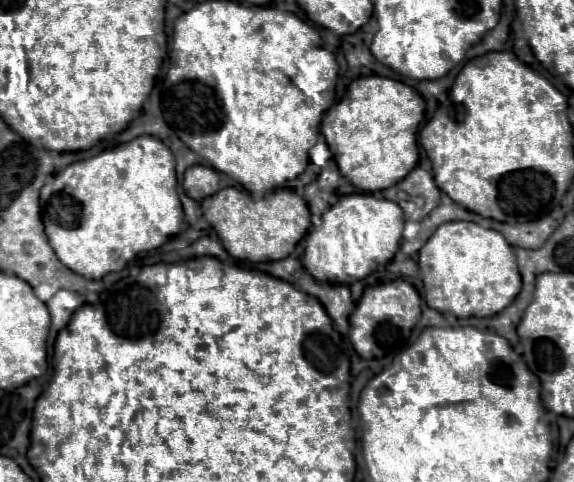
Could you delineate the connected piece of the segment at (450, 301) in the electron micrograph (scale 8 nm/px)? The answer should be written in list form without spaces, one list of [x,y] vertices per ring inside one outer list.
[[[469,221],[443,223],[418,253],[425,303],[457,317],[491,317],[503,311],[521,291],[513,247],[499,231]]]

